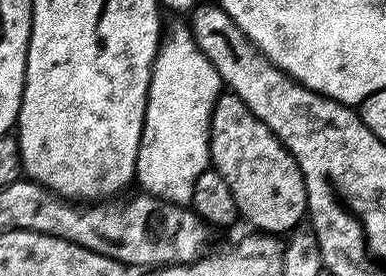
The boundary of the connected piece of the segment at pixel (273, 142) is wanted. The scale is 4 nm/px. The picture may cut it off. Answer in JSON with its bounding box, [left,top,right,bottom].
[211,93,307,233]

